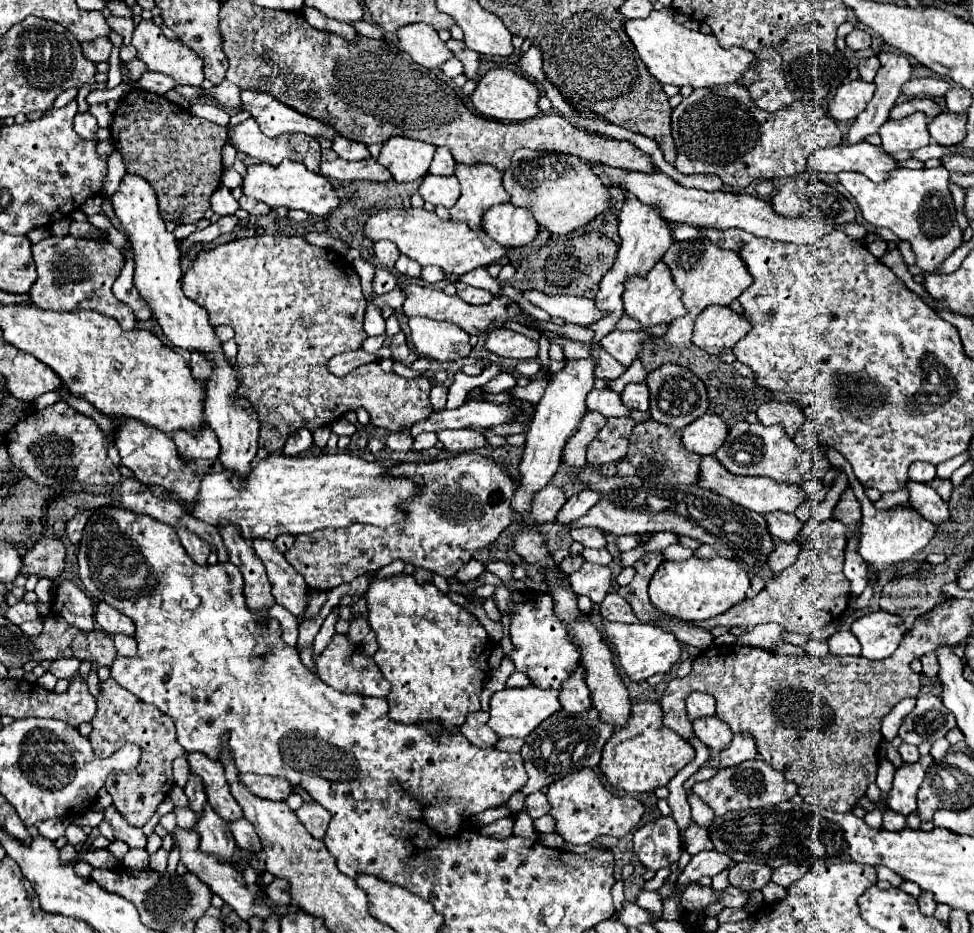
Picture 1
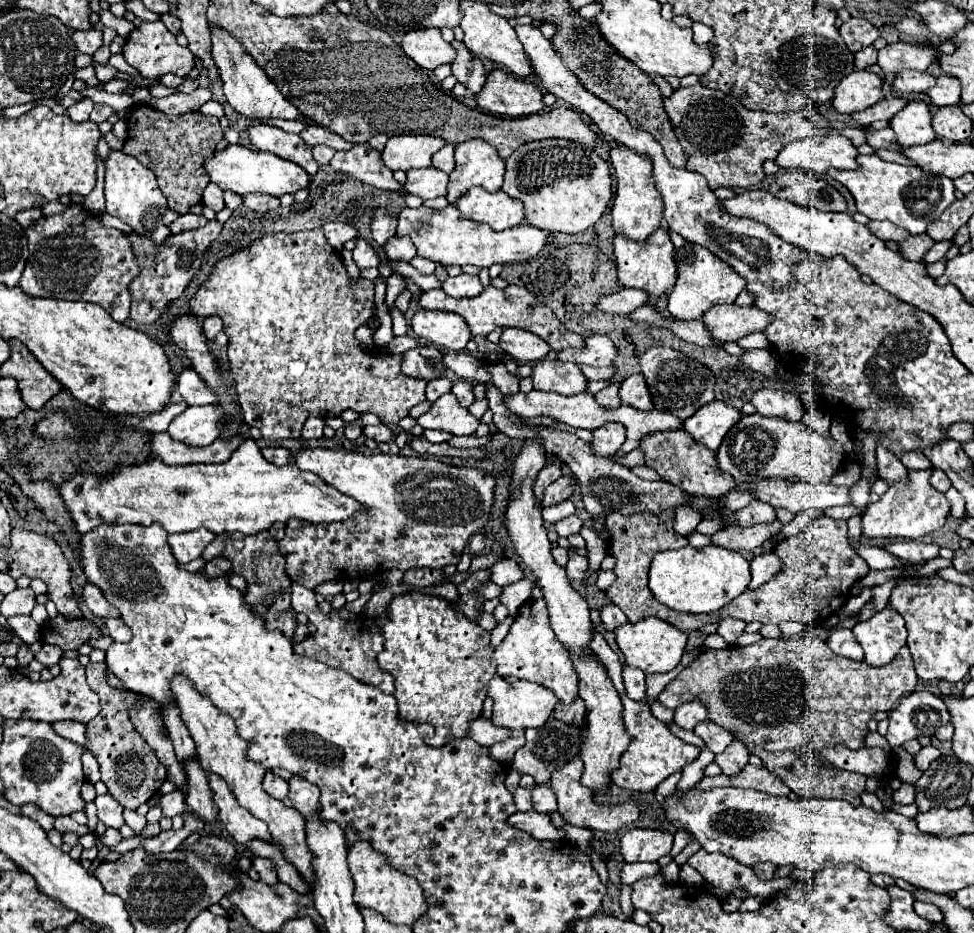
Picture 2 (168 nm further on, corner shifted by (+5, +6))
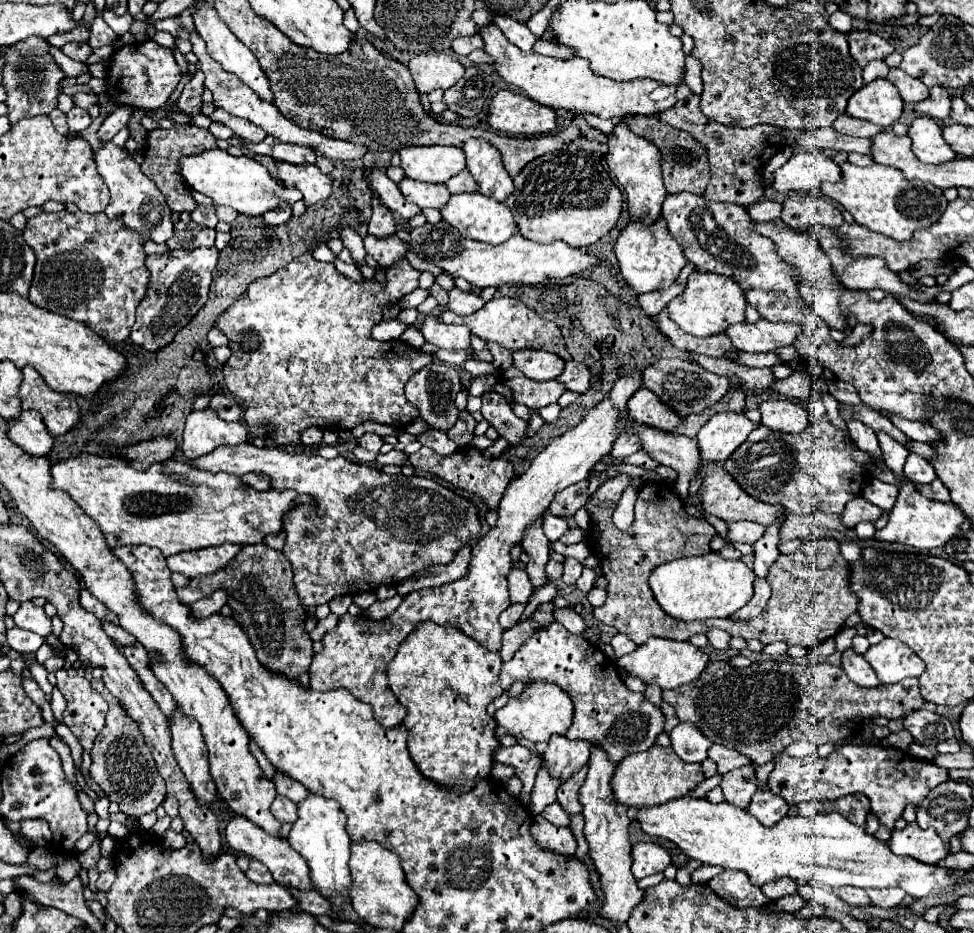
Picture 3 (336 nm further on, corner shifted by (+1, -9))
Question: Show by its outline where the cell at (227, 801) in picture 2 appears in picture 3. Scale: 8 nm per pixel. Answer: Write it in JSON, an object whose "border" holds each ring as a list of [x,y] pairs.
{"border":[[[233,814],[231,822],[225,828],[225,838],[227,844],[237,852],[237,854],[245,854],[253,860],[263,862],[269,872],[273,874],[275,882],[281,886],[293,886],[299,890],[311,890],[311,880],[307,880],[307,862],[303,860],[303,856],[299,856],[299,852],[295,852],[291,848],[291,844],[287,840],[269,836],[267,832],[259,830],[255,824],[251,824],[247,818],[243,818],[241,814]]]}

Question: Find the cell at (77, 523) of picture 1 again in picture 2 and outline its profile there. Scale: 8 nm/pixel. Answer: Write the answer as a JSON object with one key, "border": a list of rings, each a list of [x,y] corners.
{"border":[[[247,439],[239,445],[239,449],[231,455],[229,461],[217,465],[165,465],[159,457],[149,457],[139,465],[119,467],[109,475],[93,475],[93,473],[77,473],[71,479],[65,479],[59,485],[59,491],[65,499],[67,509],[73,515],[75,527],[79,533],[89,533],[97,529],[101,523],[109,525],[123,525],[135,523],[149,527],[151,523],[161,523],[167,533],[187,533],[199,527],[205,527],[213,533],[243,533],[255,535],[259,531],[269,529],[275,521],[287,521],[291,517],[311,521],[311,523],[331,523],[331,521],[345,521],[355,511],[361,511],[361,505],[339,493],[335,487],[329,487],[321,477],[309,471],[299,471],[295,465],[277,467],[263,459],[259,447],[253,439]]]}

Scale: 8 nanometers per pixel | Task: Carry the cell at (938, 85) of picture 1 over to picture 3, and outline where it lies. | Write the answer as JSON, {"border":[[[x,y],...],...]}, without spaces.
{"border":[[[891,68],[887,80],[893,82],[893,86],[895,86],[895,88],[899,90],[899,94],[901,94],[905,106],[909,106],[909,108],[913,108],[915,104],[919,104],[921,100],[925,100],[925,98],[929,96],[929,88],[927,88],[921,80],[907,76],[907,74],[905,74],[903,70],[899,70],[899,68]]]}

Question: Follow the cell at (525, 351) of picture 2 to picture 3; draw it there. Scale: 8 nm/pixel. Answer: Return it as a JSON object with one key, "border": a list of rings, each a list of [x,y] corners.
{"border":[[[515,350],[513,366],[533,380],[553,380],[559,376],[565,362],[545,350]]]}

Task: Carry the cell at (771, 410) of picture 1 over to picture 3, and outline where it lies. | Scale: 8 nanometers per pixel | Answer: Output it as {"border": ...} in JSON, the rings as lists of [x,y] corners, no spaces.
{"border":[[[765,400],[759,406],[763,424],[777,432],[803,432],[809,426],[809,416],[803,406],[789,400]]]}

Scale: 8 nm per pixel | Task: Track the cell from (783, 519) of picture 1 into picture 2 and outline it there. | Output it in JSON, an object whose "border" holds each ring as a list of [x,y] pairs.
{"border":[[[751,501],[747,507],[735,511],[735,521],[745,527],[745,525],[757,525],[757,523],[771,523],[775,521],[775,509],[767,505],[765,501]]]}

